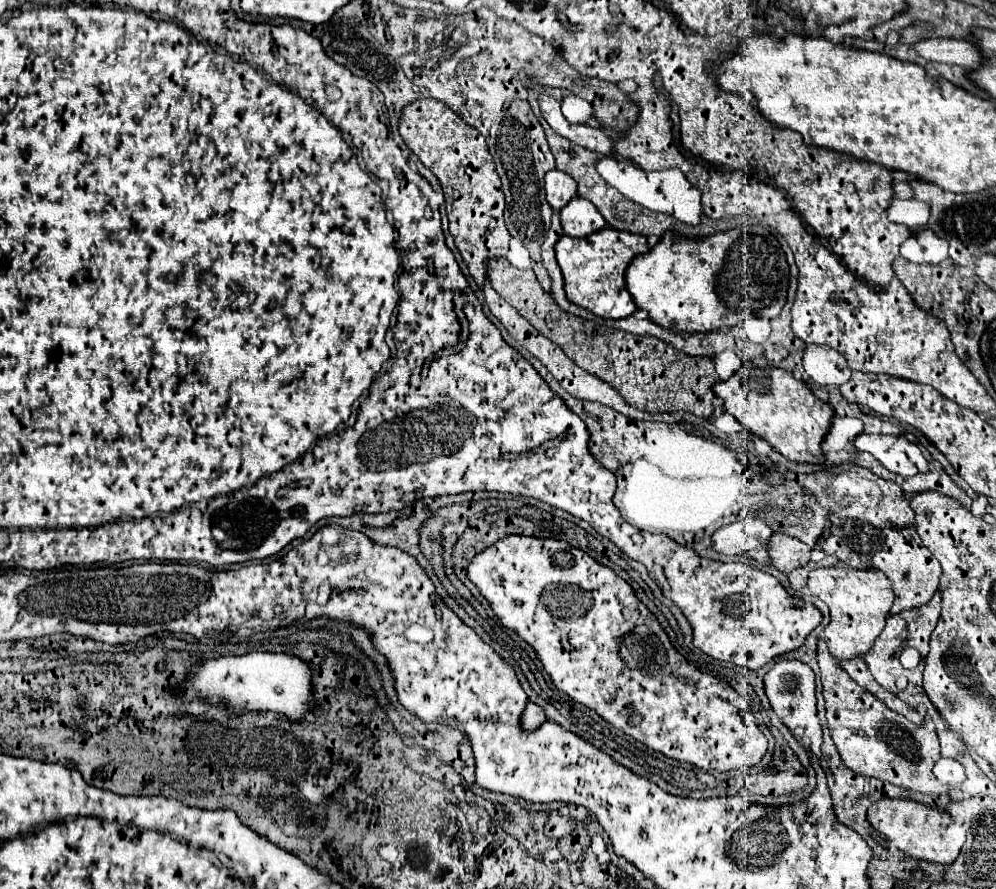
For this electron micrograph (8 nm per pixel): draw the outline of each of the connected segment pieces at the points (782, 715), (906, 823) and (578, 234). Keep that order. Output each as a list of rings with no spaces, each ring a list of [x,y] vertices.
[[[778,660],[772,670],[764,676],[766,696],[778,714],[778,718],[788,726],[788,730],[796,736],[796,740],[814,756],[820,754],[822,746],[822,728],[816,716],[816,696],[814,696],[814,670],[798,660]]]
[[[882,798],[868,810],[868,822],[882,834],[886,836],[898,850],[904,854],[916,858],[916,860],[926,860],[926,862],[936,862],[936,864],[950,864],[958,856],[962,844],[964,844],[964,834],[956,830],[956,824],[952,816],[944,810],[930,808],[912,800],[902,800],[902,798]]]
[[[576,196],[570,204],[566,204],[560,210],[560,218],[562,218],[564,234],[572,238],[584,238],[606,226],[606,220],[598,212],[598,208],[590,200],[580,196]]]

